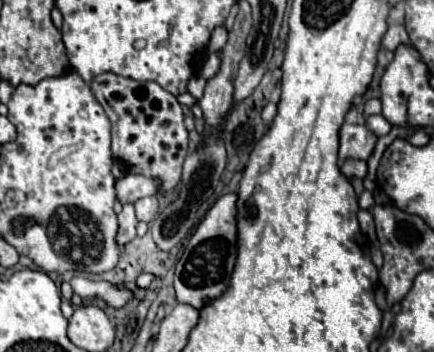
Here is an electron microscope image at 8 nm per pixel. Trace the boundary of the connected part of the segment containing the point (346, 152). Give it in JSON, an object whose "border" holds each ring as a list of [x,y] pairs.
{"border":[[[344,123],[340,129],[340,163],[344,163],[346,159],[368,159],[374,149],[374,143],[376,135],[368,131],[366,125]]]}

